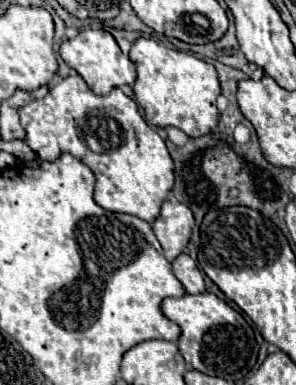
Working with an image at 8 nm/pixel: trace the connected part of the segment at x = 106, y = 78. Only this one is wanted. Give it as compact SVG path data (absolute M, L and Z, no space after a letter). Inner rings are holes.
M86 29L80 31L74 39L66 39L60 45L60 57L80 73L80 77L88 83L88 87L98 95L108 95L114 87L132 85L136 79L134 63L124 55L116 43L116 39L104 29Z

